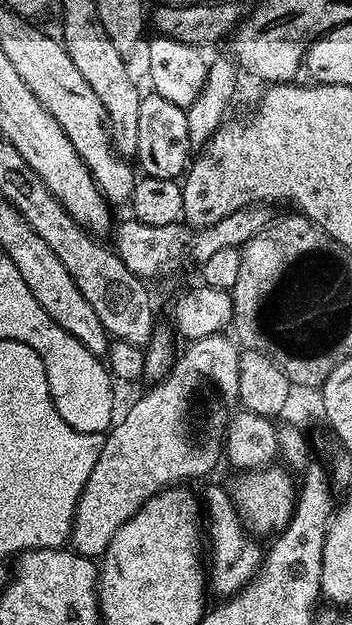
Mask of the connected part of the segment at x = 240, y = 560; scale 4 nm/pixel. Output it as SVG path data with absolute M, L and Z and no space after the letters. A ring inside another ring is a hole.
M212 485L202 493L202 509L206 514L206 585L220 599L229 599L255 578L262 564L262 545L245 528L227 488Z

